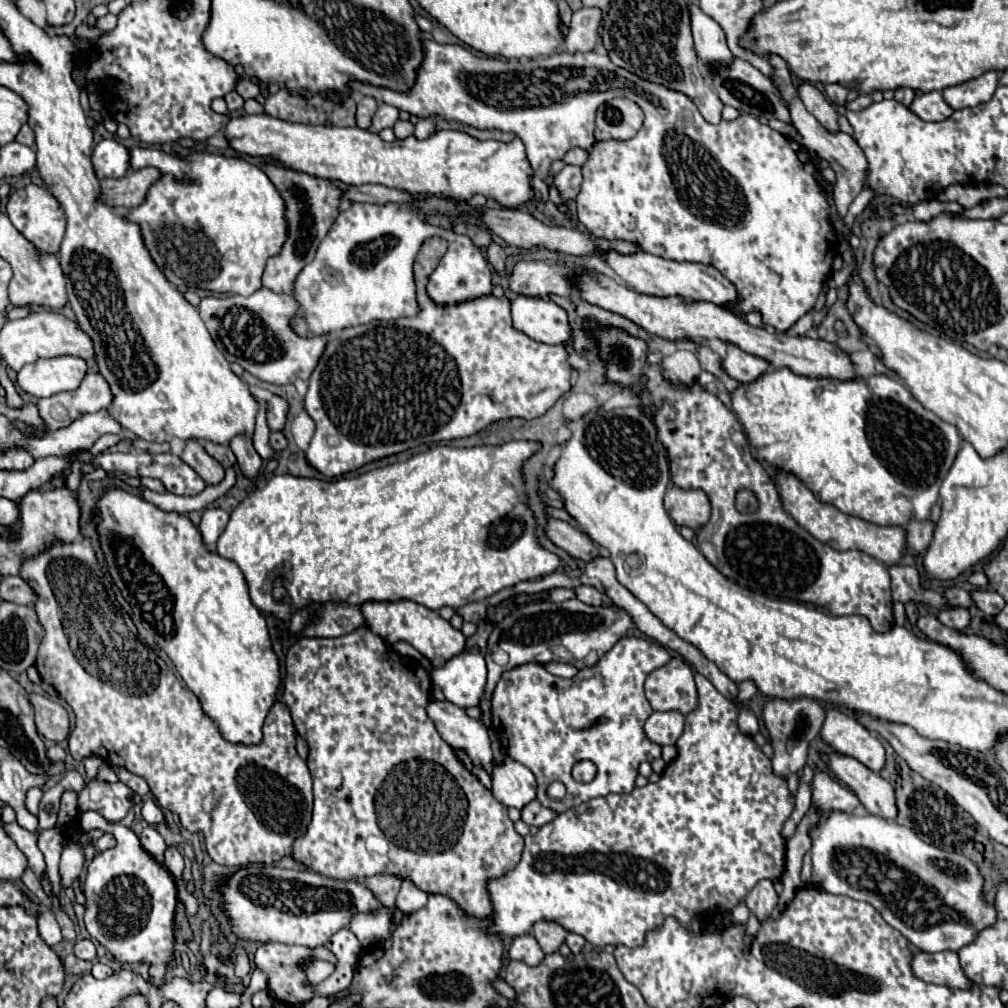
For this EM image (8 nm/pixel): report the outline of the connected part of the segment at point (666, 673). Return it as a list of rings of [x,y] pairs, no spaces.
[[[673,657],[647,677],[645,695],[655,711],[679,711],[687,715],[697,707],[697,687],[691,665],[681,657]]]

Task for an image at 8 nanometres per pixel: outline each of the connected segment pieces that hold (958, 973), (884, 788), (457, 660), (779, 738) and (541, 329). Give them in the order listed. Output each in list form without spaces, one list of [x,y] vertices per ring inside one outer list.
[[[955,951],[939,953],[917,953],[913,957],[913,973],[935,985],[945,985],[951,989],[969,989],[973,983],[967,979],[959,965],[959,955]]]
[[[819,753],[827,769],[847,785],[863,803],[863,807],[879,817],[895,819],[897,805],[895,805],[895,791],[889,781],[885,781],[879,773],[869,771],[861,761],[843,753]]]
[[[477,651],[455,655],[453,659],[449,659],[449,663],[445,663],[445,667],[437,667],[437,669],[431,671],[433,687],[441,689],[448,701],[455,703],[455,705],[462,709],[479,705],[483,689],[485,689],[485,681],[487,681],[485,659]]]
[[[801,697],[801,699],[793,699],[793,701],[773,699],[765,705],[763,717],[765,717],[765,725],[771,735],[771,745],[775,749],[773,773],[777,777],[787,779],[791,773],[797,773],[803,769],[805,759],[807,759],[807,747],[819,735],[821,725],[825,721],[825,711],[817,701],[813,701],[809,697]]]
[[[519,295],[511,301],[513,329],[547,345],[559,345],[571,339],[567,313],[553,301]]]

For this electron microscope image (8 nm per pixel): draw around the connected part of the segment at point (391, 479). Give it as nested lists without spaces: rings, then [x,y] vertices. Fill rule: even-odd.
[[[509,441],[503,445],[481,445],[481,447],[447,447],[447,445],[437,445],[437,447],[429,447],[423,453],[417,453],[413,457],[409,457],[407,461],[399,461],[393,465],[385,465],[385,467],[377,467],[373,471],[367,471],[363,475],[357,477],[341,477],[339,481],[323,481],[323,479],[307,479],[307,477],[295,477],[295,475],[273,475],[267,483],[263,483],[261,487],[257,487],[253,493],[249,493],[239,505],[237,509],[231,513],[231,519],[223,531],[223,535],[217,541],[217,553],[225,559],[231,559],[239,565],[241,573],[245,575],[245,581],[249,585],[249,593],[251,593],[251,601],[267,613],[273,613],[277,619],[287,621],[289,615],[311,603],[311,601],[319,601],[325,603],[313,617],[313,621],[309,623],[309,627],[303,631],[305,637],[339,637],[345,633],[351,633],[353,629],[365,625],[365,619],[359,611],[359,605],[365,601],[399,601],[399,599],[409,599],[415,603],[421,603],[429,609],[441,609],[445,605],[459,609],[467,603],[473,601],[481,601],[491,597],[493,593],[505,589],[505,587],[513,587],[521,581],[527,579],[539,579],[545,577],[549,573],[553,573],[559,565],[561,565],[561,557],[547,551],[545,547],[539,545],[537,541],[537,519],[535,513],[529,509],[527,505],[527,495],[525,495],[525,479],[523,479],[523,463],[541,449],[541,443],[537,441]],[[275,577],[281,577],[283,583],[287,585],[289,597],[283,603],[277,603],[271,595],[273,589],[273,581]],[[337,601],[349,601],[347,607],[337,605]]]

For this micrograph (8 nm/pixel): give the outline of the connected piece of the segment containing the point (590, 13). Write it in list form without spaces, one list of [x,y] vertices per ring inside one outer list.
[[[583,7],[579,11],[573,11],[569,33],[565,37],[567,51],[593,51],[597,37],[599,37],[599,25],[601,25],[601,9],[597,7]]]

